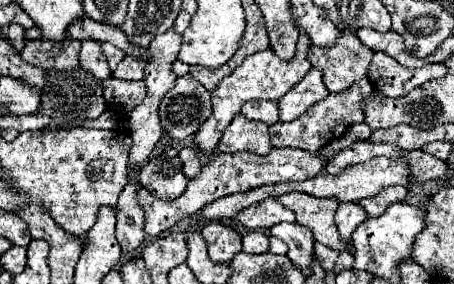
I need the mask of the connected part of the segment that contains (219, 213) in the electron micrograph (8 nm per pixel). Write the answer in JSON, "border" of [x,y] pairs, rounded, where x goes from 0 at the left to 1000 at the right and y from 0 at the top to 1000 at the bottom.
{"border":[[[522,680],[460,715],[447,743],[438,743],[438,757],[452,771],[509,771],[522,764],[522,750],[540,729],[548,729],[540,722],[540,680]]]}

